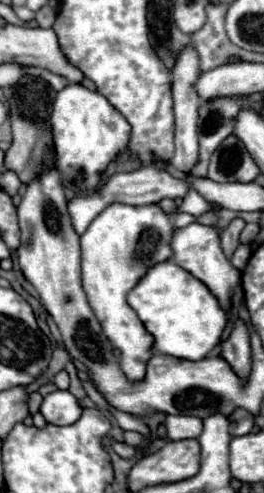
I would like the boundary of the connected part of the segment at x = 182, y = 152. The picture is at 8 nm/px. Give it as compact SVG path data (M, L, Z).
M187 45L173 67L173 103L175 103L175 153L171 157L171 165L183 173L191 173L191 169L199 163L199 143L197 143L197 121L199 121L199 97L193 89L193 83L199 79L199 57L191 45Z

